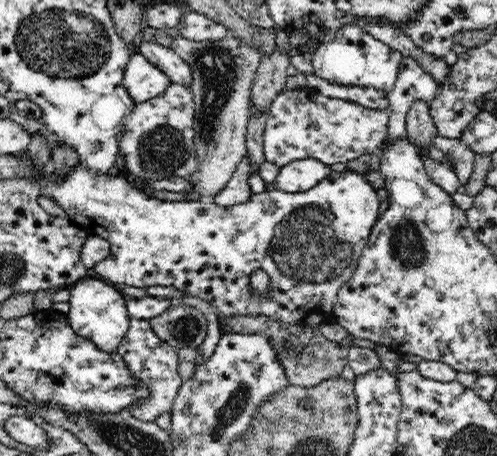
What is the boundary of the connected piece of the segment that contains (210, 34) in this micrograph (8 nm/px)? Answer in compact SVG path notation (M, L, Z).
M186 8L175 28L178 30L180 37L196 42L220 40L229 31L229 28L214 22L205 14Z

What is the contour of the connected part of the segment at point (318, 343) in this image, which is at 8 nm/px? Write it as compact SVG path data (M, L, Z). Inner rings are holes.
M223 316L221 323L226 323L232 333L262 333L271 337L271 344L278 352L280 364L288 377L290 385L297 387L313 387L323 380L340 377L343 368L348 366L348 347L328 340L316 328L282 324L278 320L270 320L266 316Z

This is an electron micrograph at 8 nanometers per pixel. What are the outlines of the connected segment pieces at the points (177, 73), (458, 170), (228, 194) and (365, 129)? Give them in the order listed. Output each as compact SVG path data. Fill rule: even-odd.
M139 41L139 49L152 64L155 64L172 83L191 86L191 70L172 47L162 46L150 41Z
M440 135L432 137L434 145L442 153L445 153L454 161L454 170L460 180L460 186L457 192L466 194L464 186L468 183L472 172L474 171L476 153L462 141L462 139L446 138Z
M244 155L226 188L220 190L220 192L214 196L212 202L220 207L235 206L236 204L248 202L250 196L252 196L250 183L248 183L250 174L251 168L248 162L248 155Z
M288 87L272 99L265 120L263 151L265 160L286 166L293 160L316 159L324 164L350 162L362 154L377 153L386 138L389 113L358 103L330 98L315 89Z

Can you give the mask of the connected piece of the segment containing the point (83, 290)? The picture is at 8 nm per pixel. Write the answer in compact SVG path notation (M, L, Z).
M100 278L81 279L72 284L69 291L68 325L80 336L87 337L88 340L98 345L100 349L107 349L107 352L117 352L131 320L124 294L117 286Z

